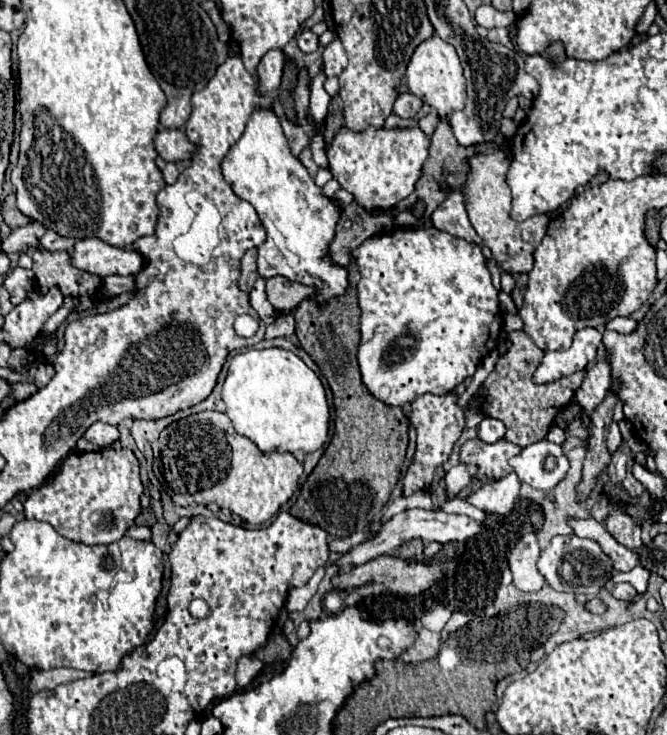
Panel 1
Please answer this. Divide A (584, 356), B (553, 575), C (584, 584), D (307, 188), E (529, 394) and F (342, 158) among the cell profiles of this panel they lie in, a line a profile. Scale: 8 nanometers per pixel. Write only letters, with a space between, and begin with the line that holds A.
A
B C
D
E
F

